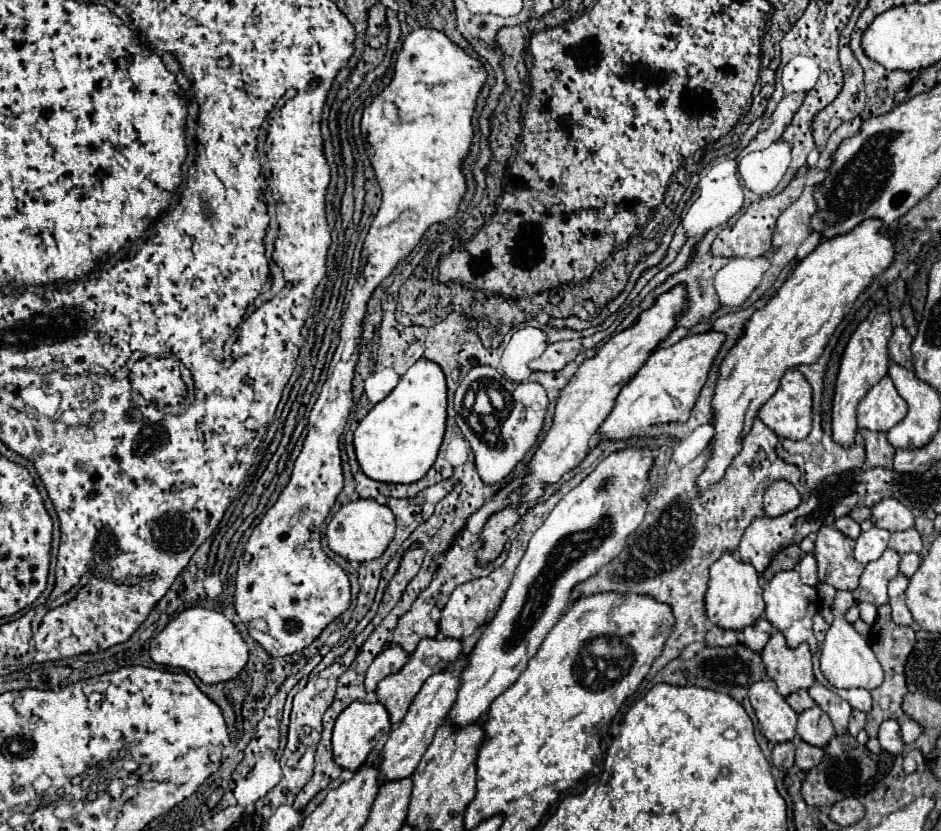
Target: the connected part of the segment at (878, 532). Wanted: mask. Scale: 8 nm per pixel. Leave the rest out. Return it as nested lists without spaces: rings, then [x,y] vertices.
[[[872,526],[868,532],[862,532],[858,536],[856,548],[854,548],[854,558],[862,564],[878,560],[882,556],[882,552],[888,548],[888,540],[890,540],[888,530]]]

